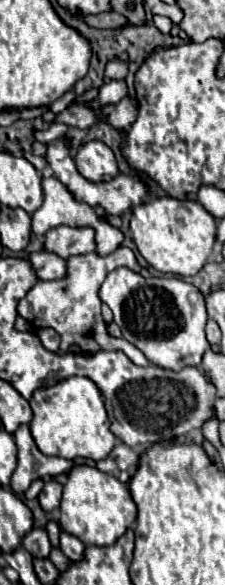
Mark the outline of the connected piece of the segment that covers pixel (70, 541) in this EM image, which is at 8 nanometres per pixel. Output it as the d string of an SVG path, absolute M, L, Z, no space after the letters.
M62 533L60 535L60 549L62 549L62 553L70 559L70 561L82 561L84 559L84 543L78 539L78 537L74 537L74 535L70 535L70 533Z

